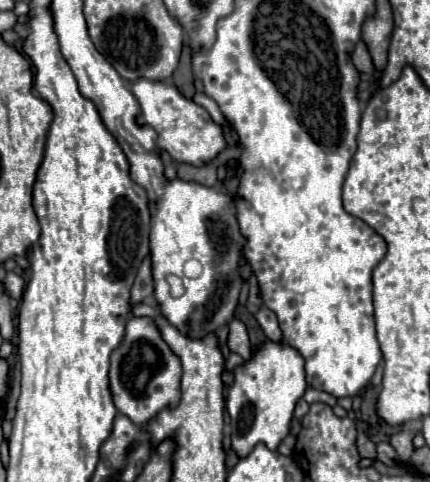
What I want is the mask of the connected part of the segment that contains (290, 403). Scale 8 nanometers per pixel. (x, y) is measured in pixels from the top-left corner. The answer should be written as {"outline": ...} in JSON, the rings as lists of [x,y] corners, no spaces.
{"outline":[[[268,340],[252,356],[252,360],[246,362],[242,368],[236,368],[234,374],[234,384],[226,394],[232,450],[240,458],[246,458],[258,442],[266,444],[270,450],[276,450],[290,430],[290,420],[298,398],[302,398],[306,390],[302,356],[286,344]]]}

